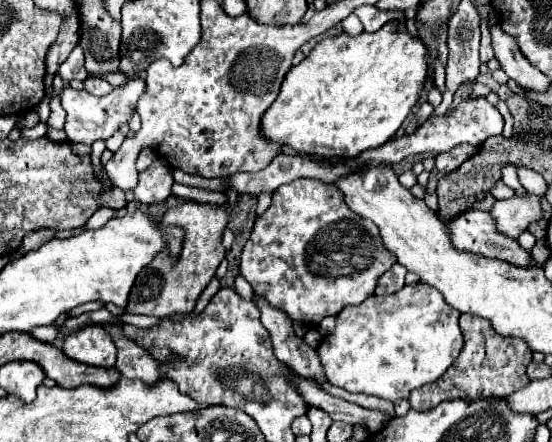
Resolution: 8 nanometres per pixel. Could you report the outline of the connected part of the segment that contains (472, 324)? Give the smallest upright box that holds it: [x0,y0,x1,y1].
[409,313,531,411]

